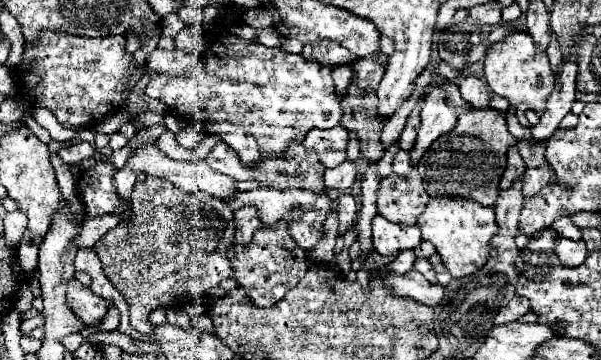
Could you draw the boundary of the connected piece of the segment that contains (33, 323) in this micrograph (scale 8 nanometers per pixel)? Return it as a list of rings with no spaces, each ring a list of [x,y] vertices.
[[[39,313],[36,317],[23,320],[20,323],[20,333],[23,336],[28,336],[31,334],[31,332],[40,326],[43,326],[44,324],[44,316],[42,313]]]

